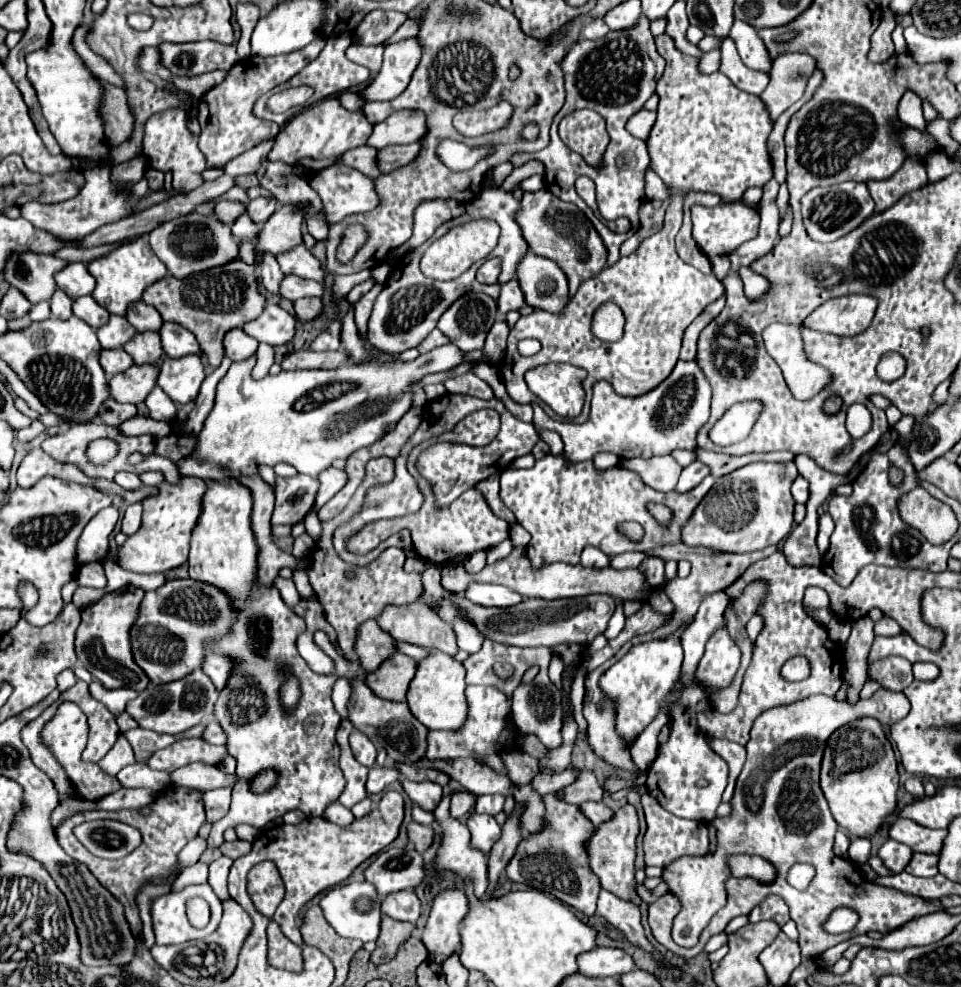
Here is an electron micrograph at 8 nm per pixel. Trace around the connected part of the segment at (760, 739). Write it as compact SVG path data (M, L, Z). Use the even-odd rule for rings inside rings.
M880 688L873 697L869 699L859 699L857 703L849 703L849 701L837 701L835 697L807 697L801 699L797 703L791 705L783 705L783 707L773 707L769 711L765 711L763 715L759 715L753 723L751 729L751 739L747 743L747 763L737 779L737 787L735 787L735 795L731 799L733 803L733 813L729 817L717 817L713 821L715 833L709 833L709 853L705 853L705 857L679 857L679 861L673 861L673 865L667 865L663 869L661 879L667 883L669 893L665 893L659 901L655 901L649 907L649 927L653 937L671 953L691 959L695 955L699 955L705 947L705 943L709 941L711 935L721 933L727 923L733 917L739 915L749 915L767 895L779 895L783 897L783 901L787 901L789 909L791 909L791 919L797 923L799 929L799 945L801 945L801 953L803 957L819 957L825 949L851 939L855 935L863 935L867 931L879 931L879 933L889 933L893 929L903 927L905 923L929 915L929 913L937 913L941 911L939 905L929 903L921 897L913 897L913 895L905 895L899 893L895 889L889 887L881 887L881 885L873 885L869 881L863 879L863 875L855 869L853 863L845 861L845 859L837 859L833 855L833 837L839 829L837 821L831 817L831 811L827 807L827 801L823 797L823 791L819 787L819 769L821 769L821 757L827 745L827 739L841 727L847 725L855 719L861 717L873 717L877 721L881 721L883 725L893 725L897 721L901 721L905 715L909 713L909 701L903 693L895 693L889 689ZM731 855L759 855L765 861L769 861L775 871L777 877L773 883L759 883L753 877L743 877L743 879L735 879L731 877L729 865L727 865L727 857ZM795 861L805 861L809 865L815 867L815 877L809 883L807 891L795 891L789 883L787 883L787 871ZM837 907L849 907L859 915L859 923L855 925L855 929L847 931L847 933L839 933L839 935L831 935L823 929L823 923L827 921L827 917L831 915L833 909Z

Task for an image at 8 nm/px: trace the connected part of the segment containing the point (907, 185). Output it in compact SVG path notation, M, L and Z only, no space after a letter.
M907 159L905 165L885 181L869 181L867 187L875 201L875 213L895 205L905 193L921 189L927 183L927 169L921 159Z

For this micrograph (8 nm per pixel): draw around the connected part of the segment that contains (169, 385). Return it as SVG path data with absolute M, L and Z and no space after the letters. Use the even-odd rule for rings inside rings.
M187 355L181 359L165 359L161 365L157 385L175 401L189 403L197 397L205 379L205 363L199 355Z

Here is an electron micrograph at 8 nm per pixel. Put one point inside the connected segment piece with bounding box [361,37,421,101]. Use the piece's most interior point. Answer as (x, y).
(401, 59)

